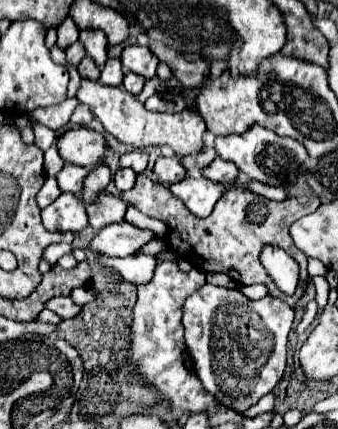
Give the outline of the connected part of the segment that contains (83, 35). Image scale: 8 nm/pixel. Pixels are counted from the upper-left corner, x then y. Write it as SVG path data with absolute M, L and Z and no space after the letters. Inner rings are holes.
M82 30L80 32L80 42L84 44L88 56L102 68L104 62L108 60L108 40L102 30Z

